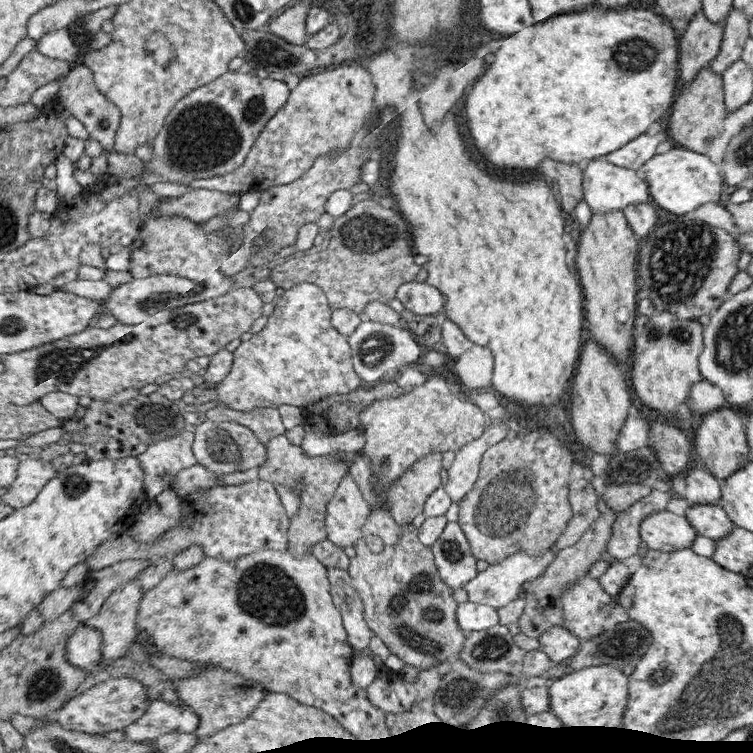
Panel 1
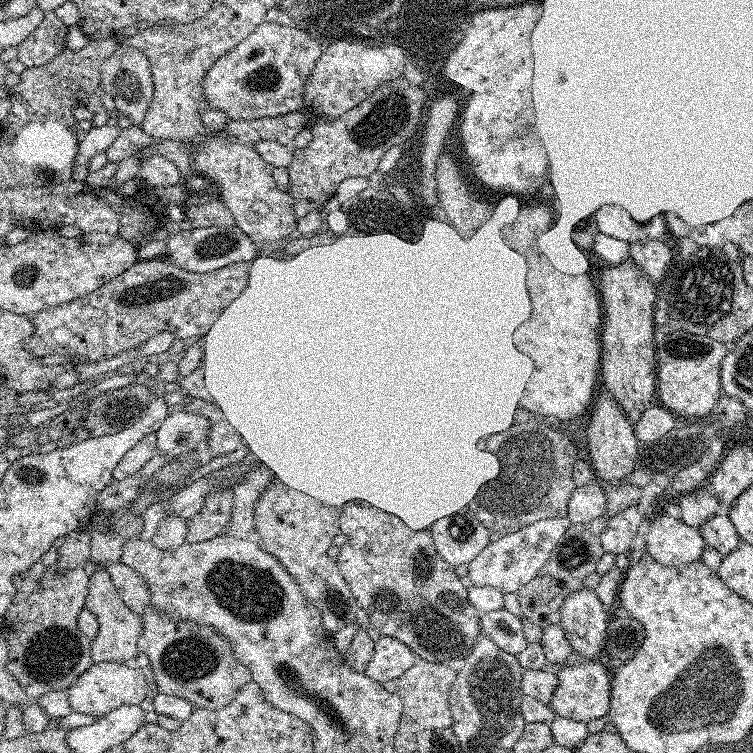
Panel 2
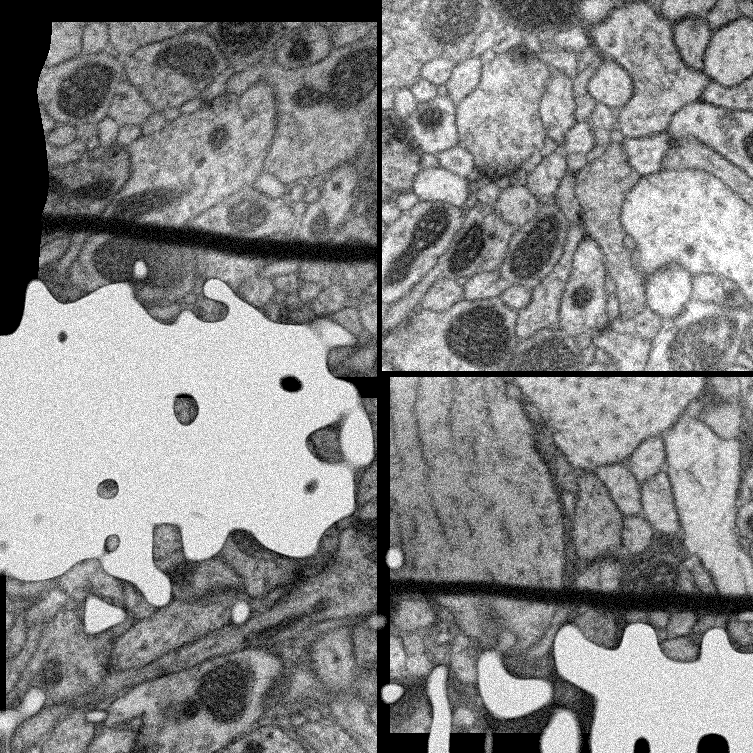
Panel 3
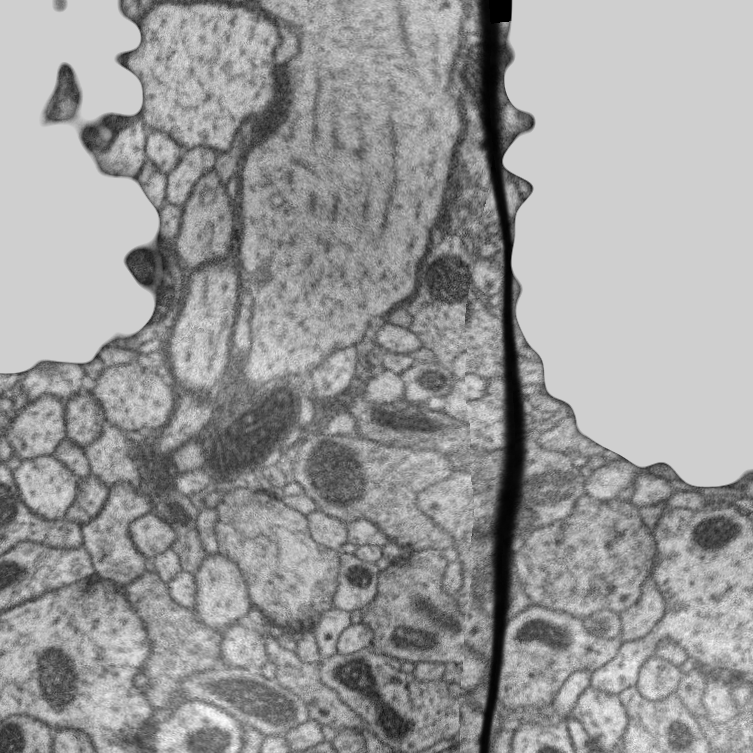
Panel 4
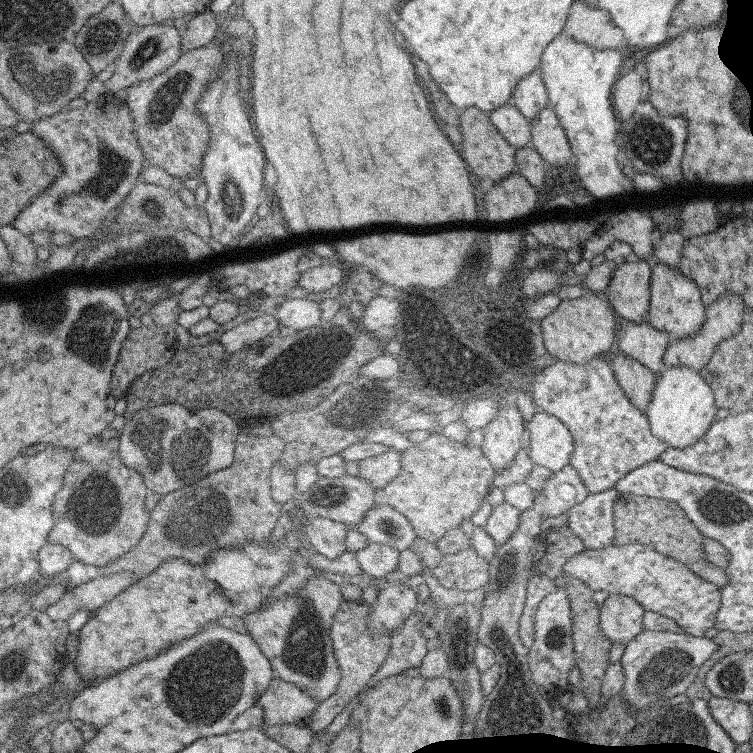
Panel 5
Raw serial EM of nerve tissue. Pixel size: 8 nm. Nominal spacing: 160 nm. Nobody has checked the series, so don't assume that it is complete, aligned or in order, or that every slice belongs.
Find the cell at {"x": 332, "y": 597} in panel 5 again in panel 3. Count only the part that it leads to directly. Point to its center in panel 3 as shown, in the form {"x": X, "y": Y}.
{"x": 332, "y": 657}

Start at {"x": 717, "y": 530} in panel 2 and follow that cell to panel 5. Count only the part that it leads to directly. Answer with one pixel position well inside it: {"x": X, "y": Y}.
{"x": 636, "y": 383}

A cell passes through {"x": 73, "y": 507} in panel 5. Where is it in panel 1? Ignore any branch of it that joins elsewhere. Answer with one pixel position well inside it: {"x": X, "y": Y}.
{"x": 232, "y": 521}

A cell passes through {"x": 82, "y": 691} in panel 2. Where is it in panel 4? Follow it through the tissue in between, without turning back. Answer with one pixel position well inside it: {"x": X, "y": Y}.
{"x": 601, "y": 717}

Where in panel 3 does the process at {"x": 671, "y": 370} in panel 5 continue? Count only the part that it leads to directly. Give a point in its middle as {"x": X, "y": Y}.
{"x": 735, "y": 51}

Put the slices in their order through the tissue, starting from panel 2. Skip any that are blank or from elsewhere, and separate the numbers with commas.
2, 1, 4, 3, 5

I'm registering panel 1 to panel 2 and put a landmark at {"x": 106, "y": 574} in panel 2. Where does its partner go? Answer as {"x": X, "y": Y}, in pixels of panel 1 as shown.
{"x": 123, "y": 592}

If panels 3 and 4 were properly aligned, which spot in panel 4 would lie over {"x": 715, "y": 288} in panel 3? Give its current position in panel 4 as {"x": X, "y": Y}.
{"x": 29, "y": 719}

